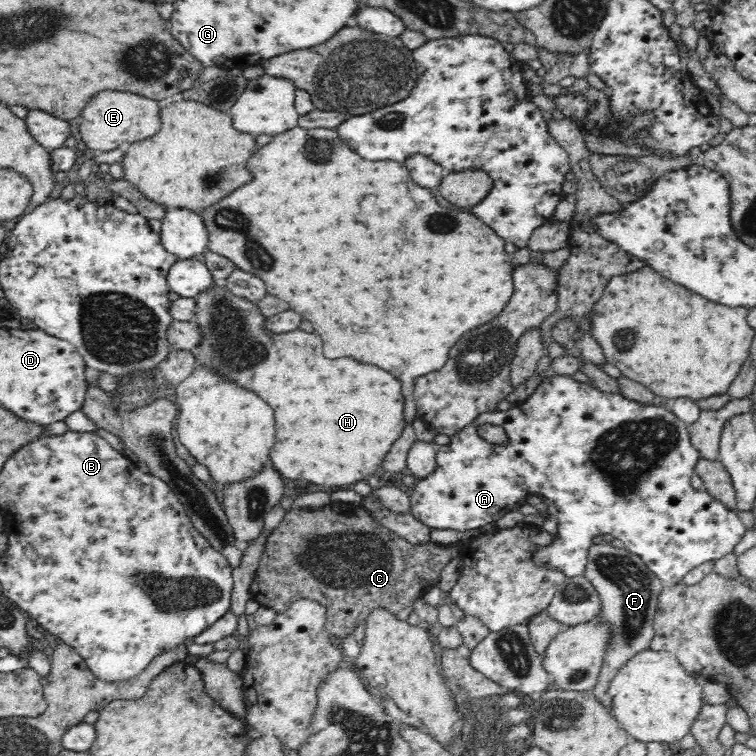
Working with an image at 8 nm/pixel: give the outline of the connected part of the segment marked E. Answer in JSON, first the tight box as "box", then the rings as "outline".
{"box":[78,92,161,152],"outline":[[[100,92],[81,112],[82,122],[78,126],[81,144],[99,152],[114,150],[124,143],[132,144],[154,136],[161,127],[160,102],[130,92]]]}

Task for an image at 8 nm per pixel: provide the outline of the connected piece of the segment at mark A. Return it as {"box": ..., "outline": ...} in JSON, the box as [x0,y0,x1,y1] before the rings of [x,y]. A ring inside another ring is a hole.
{"box":[408,374,747,583],"outline":[[[552,374],[535,388],[527,400],[520,405],[514,405],[506,412],[493,411],[485,413],[476,418],[474,424],[468,424],[468,427],[462,428],[460,432],[451,437],[451,442],[441,447],[437,447],[435,458],[436,469],[432,474],[426,476],[414,486],[414,489],[408,491],[410,497],[410,513],[416,520],[426,524],[430,529],[452,529],[464,534],[467,530],[480,529],[485,524],[501,519],[515,506],[521,504],[526,498],[533,494],[541,494],[554,501],[558,509],[557,516],[557,536],[554,537],[552,545],[543,547],[534,552],[532,561],[534,565],[552,565],[562,571],[566,577],[577,577],[584,575],[586,565],[589,560],[589,549],[592,548],[592,540],[595,537],[609,534],[614,539],[624,543],[624,548],[632,554],[637,554],[646,566],[662,582],[680,583],[683,576],[688,574],[689,570],[695,569],[708,561],[716,561],[722,556],[733,552],[734,547],[746,535],[747,528],[738,517],[737,510],[730,510],[722,502],[717,501],[708,491],[695,490],[690,483],[690,478],[695,472],[696,464],[701,460],[701,454],[694,448],[687,430],[687,425],[679,420],[669,408],[658,405],[644,405],[634,400],[625,398],[620,393],[606,393],[597,389],[590,383],[582,383],[574,380],[571,375]],[[484,424],[492,424],[504,428],[509,442],[504,445],[490,444],[480,439],[476,428]]]}

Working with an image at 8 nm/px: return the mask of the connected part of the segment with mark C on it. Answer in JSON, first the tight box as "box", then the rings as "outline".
{"box":[250,501,465,645],"outline":[[[332,501],[331,504],[320,508],[295,508],[292,507],[283,516],[280,524],[276,529],[272,530],[272,534],[268,536],[266,549],[263,551],[259,567],[257,568],[255,578],[251,582],[250,594],[251,598],[258,602],[261,606],[274,609],[277,613],[283,613],[290,608],[293,602],[300,599],[314,600],[320,602],[326,607],[326,622],[325,626],[327,631],[332,635],[332,640],[340,645],[340,641],[353,633],[354,628],[359,625],[356,621],[363,622],[363,618],[366,614],[370,614],[374,609],[378,607],[384,607],[396,615],[399,619],[407,619],[408,615],[413,612],[412,602],[420,599],[421,596],[429,591],[432,587],[436,587],[441,577],[442,569],[452,560],[452,558],[458,558],[459,553],[465,548],[465,544],[457,542],[451,546],[437,546],[433,543],[425,543],[422,545],[414,545],[404,538],[398,536],[394,532],[388,530],[386,526],[382,526],[377,520],[372,518],[369,510],[366,510],[360,504],[347,504]]]}

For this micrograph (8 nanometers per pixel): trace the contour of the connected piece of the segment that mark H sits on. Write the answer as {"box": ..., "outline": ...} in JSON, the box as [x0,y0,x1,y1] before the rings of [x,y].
{"box":[196,282,404,486],"outline":[[[221,282],[200,292],[196,301],[196,323],[200,327],[200,347],[196,365],[206,365],[228,381],[256,392],[276,412],[276,446],[270,452],[274,468],[284,478],[302,478],[320,486],[346,486],[374,474],[392,444],[404,430],[404,396],[400,380],[376,366],[360,364],[352,358],[328,360],[322,354],[318,334],[294,330],[288,334],[268,334],[263,328],[266,316],[254,302],[233,296]]]}

